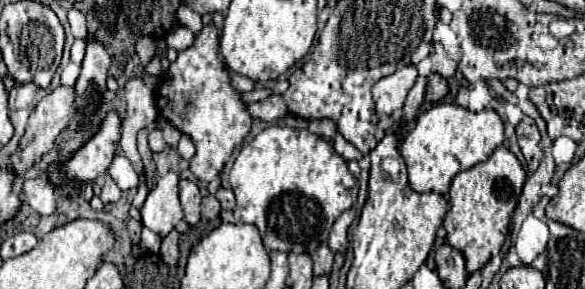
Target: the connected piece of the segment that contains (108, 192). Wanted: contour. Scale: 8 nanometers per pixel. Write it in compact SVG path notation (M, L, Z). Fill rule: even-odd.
M104 175L104 185L102 185L102 193L100 193L100 199L102 203L116 203L120 199L120 189L118 185L112 181L110 175Z

